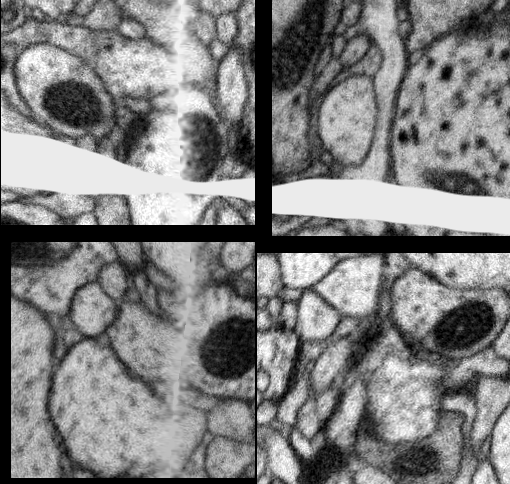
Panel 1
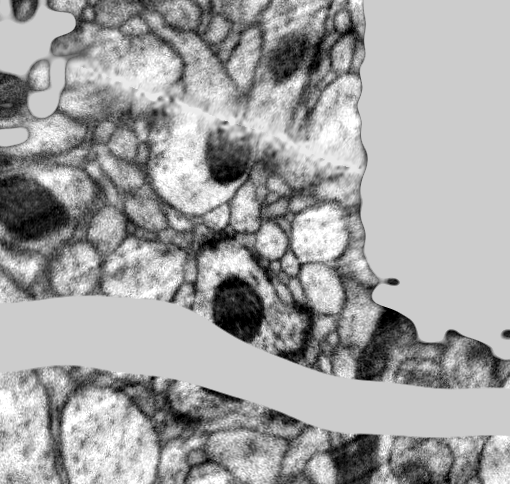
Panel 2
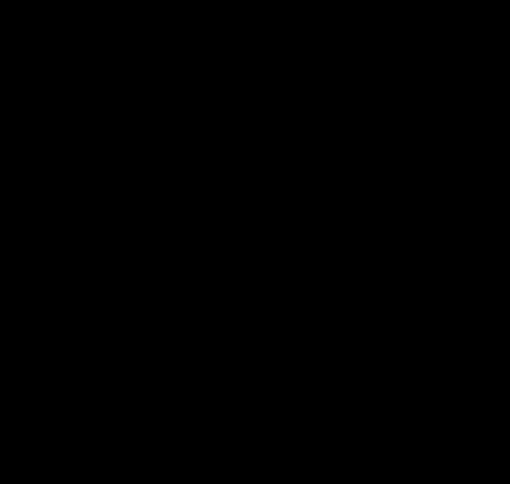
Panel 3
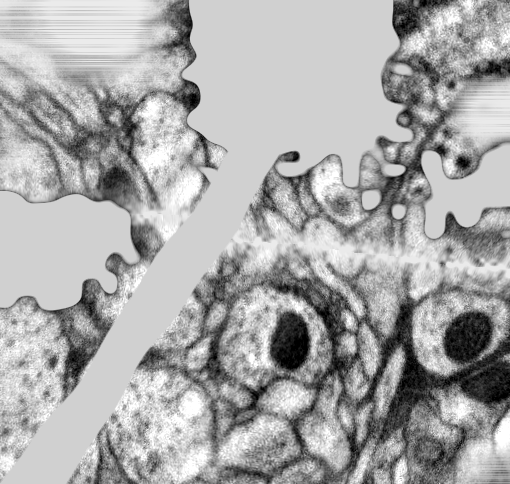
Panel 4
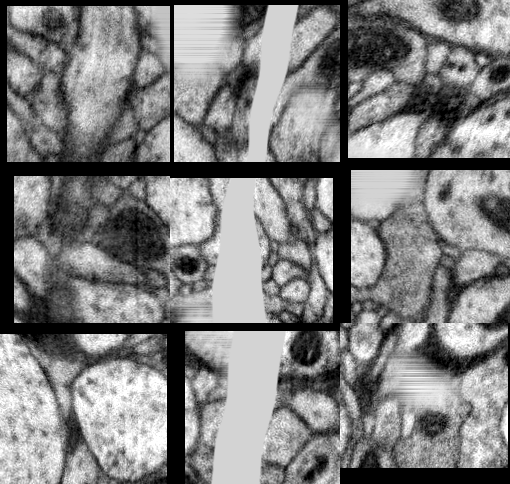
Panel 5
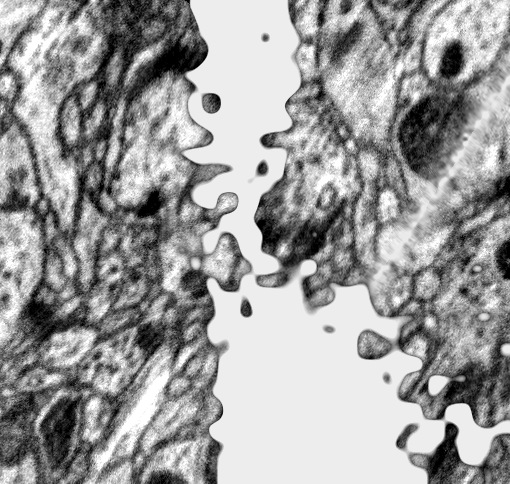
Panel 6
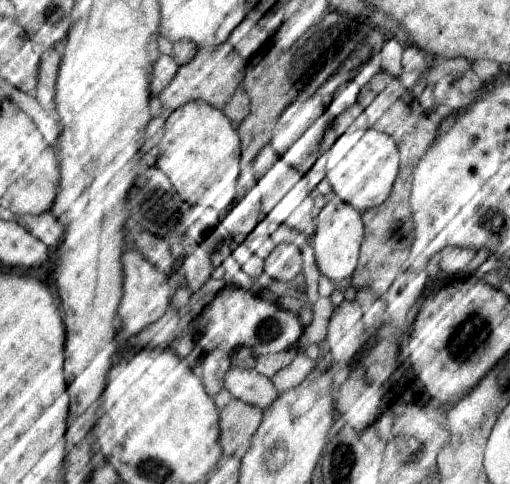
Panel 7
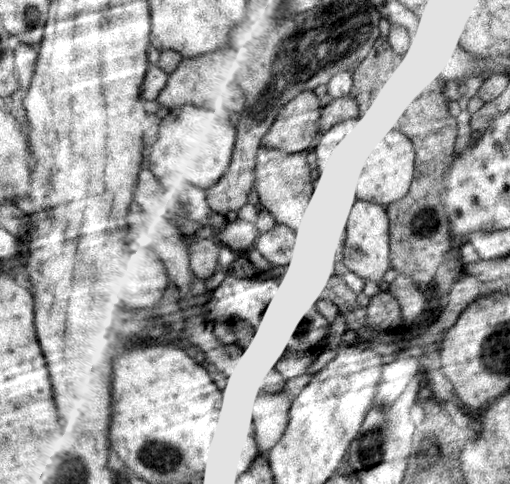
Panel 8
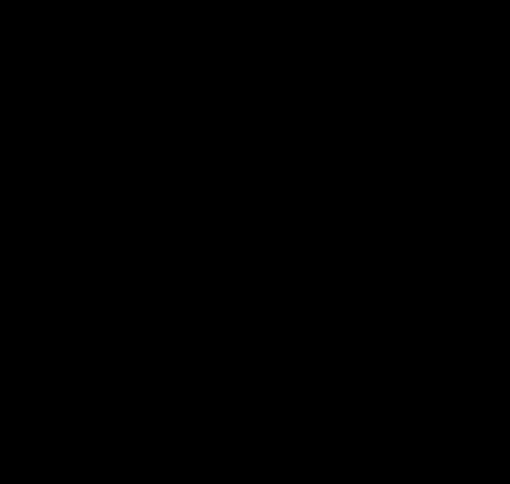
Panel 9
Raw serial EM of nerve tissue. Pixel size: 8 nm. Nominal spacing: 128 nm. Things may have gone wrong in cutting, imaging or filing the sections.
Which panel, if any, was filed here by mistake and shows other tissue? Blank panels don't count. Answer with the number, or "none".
6

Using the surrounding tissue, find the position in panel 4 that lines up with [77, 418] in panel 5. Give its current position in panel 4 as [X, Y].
[114, 430]

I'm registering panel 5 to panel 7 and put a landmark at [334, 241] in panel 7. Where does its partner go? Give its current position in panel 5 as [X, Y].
[356, 255]

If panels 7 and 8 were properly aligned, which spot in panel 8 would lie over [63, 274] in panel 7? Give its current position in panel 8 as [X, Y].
[37, 274]

